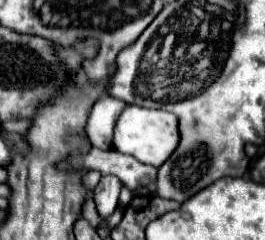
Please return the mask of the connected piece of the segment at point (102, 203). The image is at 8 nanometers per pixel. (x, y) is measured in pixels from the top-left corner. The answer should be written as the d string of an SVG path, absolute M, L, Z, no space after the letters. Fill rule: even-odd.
M102 176L98 186L94 188L94 202L96 208L102 216L102 220L114 212L114 208L118 206L118 194L120 194L120 180L116 176Z

